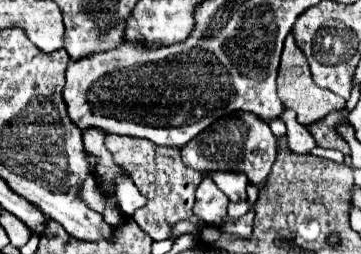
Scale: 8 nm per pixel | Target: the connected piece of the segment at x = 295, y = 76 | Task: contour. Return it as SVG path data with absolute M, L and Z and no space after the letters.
M293 34L287 36L285 48L283 48L283 54L281 54L281 66L279 66L279 78L277 78L277 92L279 92L279 98L283 100L283 104L287 108L291 108L291 110L297 112L297 120L303 126L309 126L313 122L319 122L327 114L345 108L345 98L341 98L341 96L333 94L333 92L329 92L329 90L319 88L317 84L313 84L307 58L303 56L301 48L295 44Z

